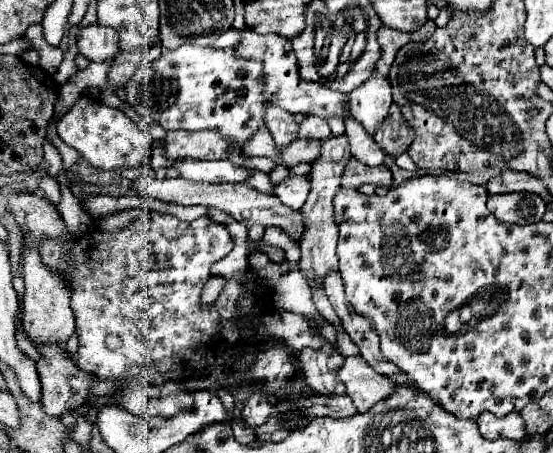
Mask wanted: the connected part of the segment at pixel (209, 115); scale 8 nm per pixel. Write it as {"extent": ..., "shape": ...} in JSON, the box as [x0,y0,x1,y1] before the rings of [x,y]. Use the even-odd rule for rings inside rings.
{"extent":[126,45,266,143],"shape":[[[182,45],[174,51],[164,51],[160,59],[156,59],[152,65],[142,65],[138,67],[138,71],[132,75],[132,79],[126,83],[126,101],[132,105],[132,109],[142,115],[142,117],[150,117],[156,123],[160,123],[164,129],[174,131],[174,129],[186,129],[186,131],[200,131],[200,129],[218,129],[222,131],[222,135],[226,135],[228,139],[232,139],[234,143],[244,143],[260,125],[264,125],[262,117],[262,103],[266,101],[262,95],[262,83],[258,83],[258,79],[262,77],[262,63],[258,61],[248,61],[248,59],[238,59],[230,49],[214,49],[214,47],[196,47],[196,45]]]}

